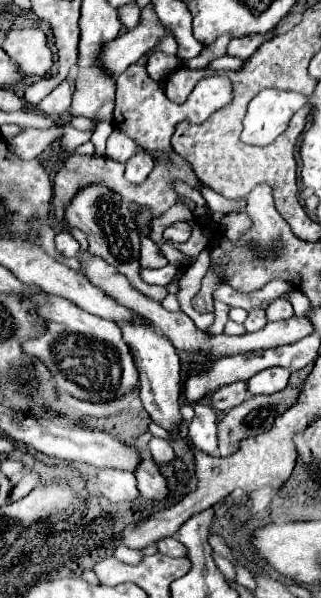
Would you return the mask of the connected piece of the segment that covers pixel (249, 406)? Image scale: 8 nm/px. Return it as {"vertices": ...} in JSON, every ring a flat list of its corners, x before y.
{"vertices":[[287,385,283,391,279,393,273,393,273,395,259,395,259,397,249,397,245,399,241,405,233,407,225,419,219,421,219,455,221,457,227,457,229,453,235,453,237,451,237,445,241,445,241,441,245,437,255,437,255,435,261,435,265,431,269,431,273,427,273,421,285,413,285,409,289,409,291,405,297,403,297,397,301,393,301,387,291,387]]}

